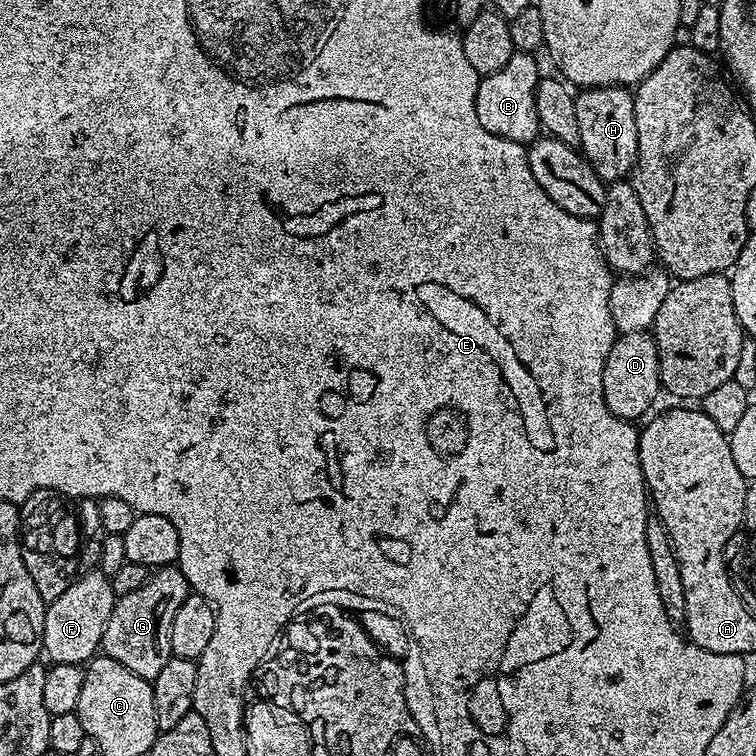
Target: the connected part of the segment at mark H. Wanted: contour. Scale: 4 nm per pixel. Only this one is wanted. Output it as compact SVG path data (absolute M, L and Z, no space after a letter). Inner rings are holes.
M622 86L583 89L577 96L579 151L605 182L631 177L638 154L638 126L634 116L633 93Z

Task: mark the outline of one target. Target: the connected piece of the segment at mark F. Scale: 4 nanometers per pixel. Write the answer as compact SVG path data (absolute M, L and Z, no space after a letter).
M95 570L77 575L65 592L45 607L43 655L49 656L52 664L87 665L101 651L102 634L117 599L111 579L103 572Z

